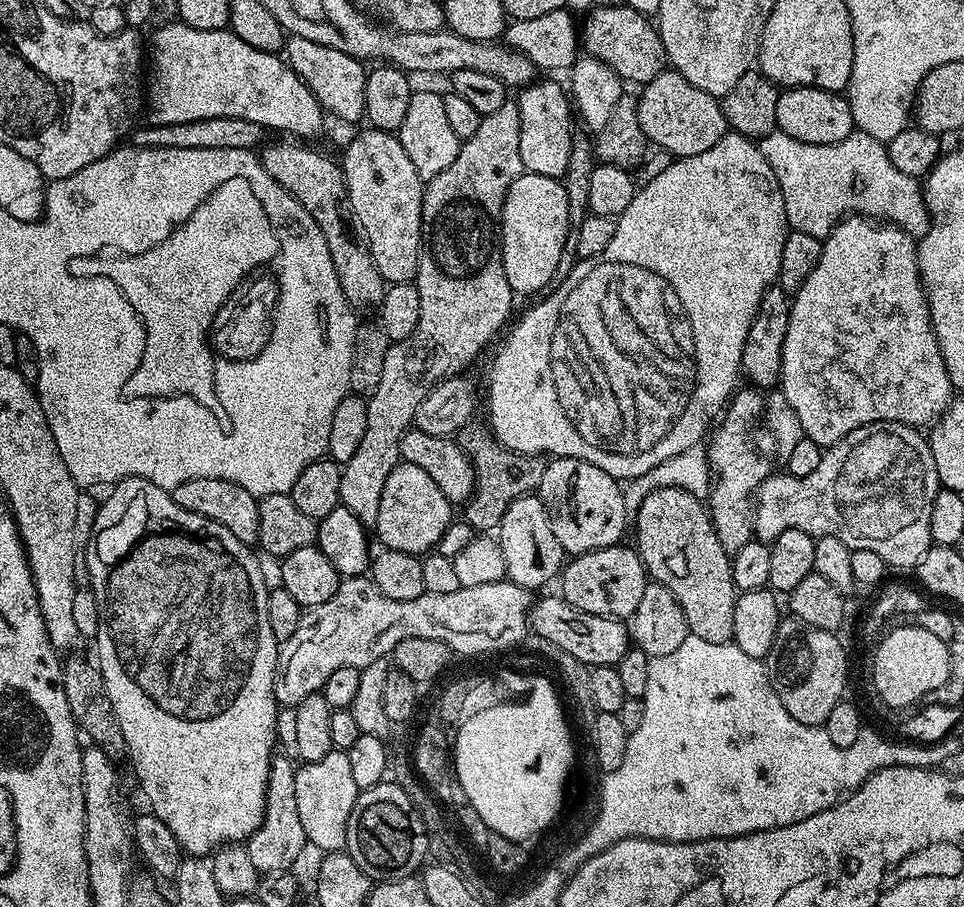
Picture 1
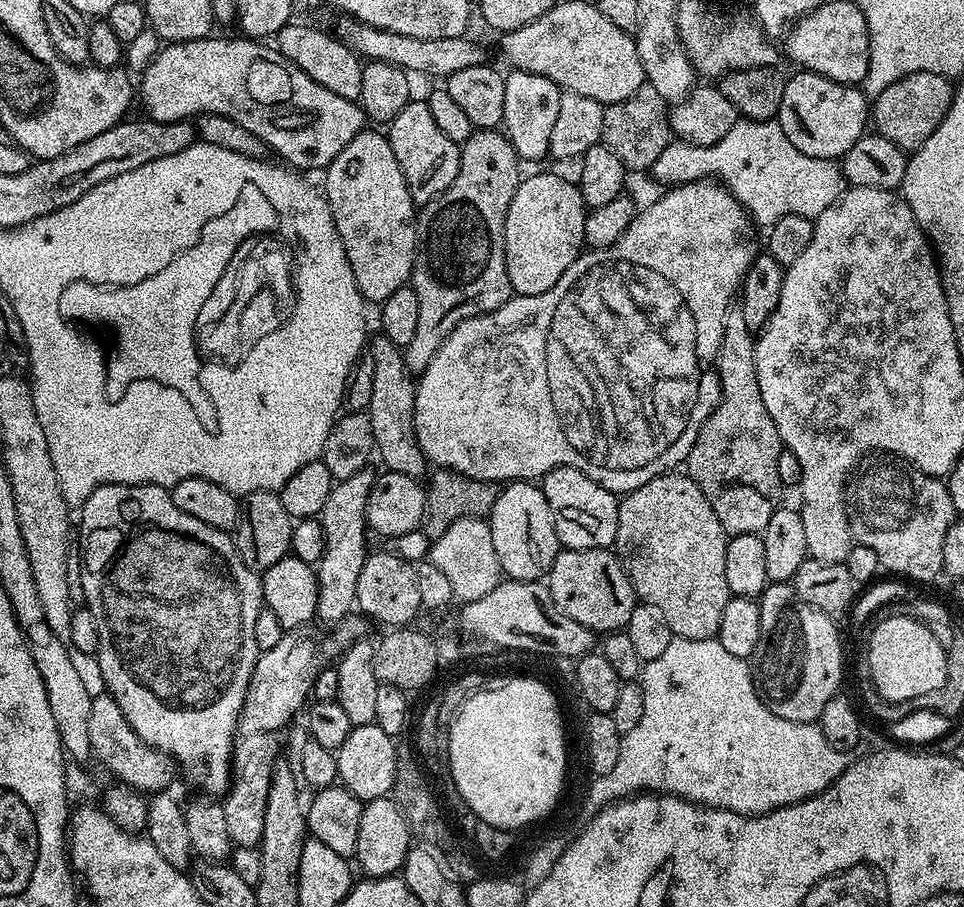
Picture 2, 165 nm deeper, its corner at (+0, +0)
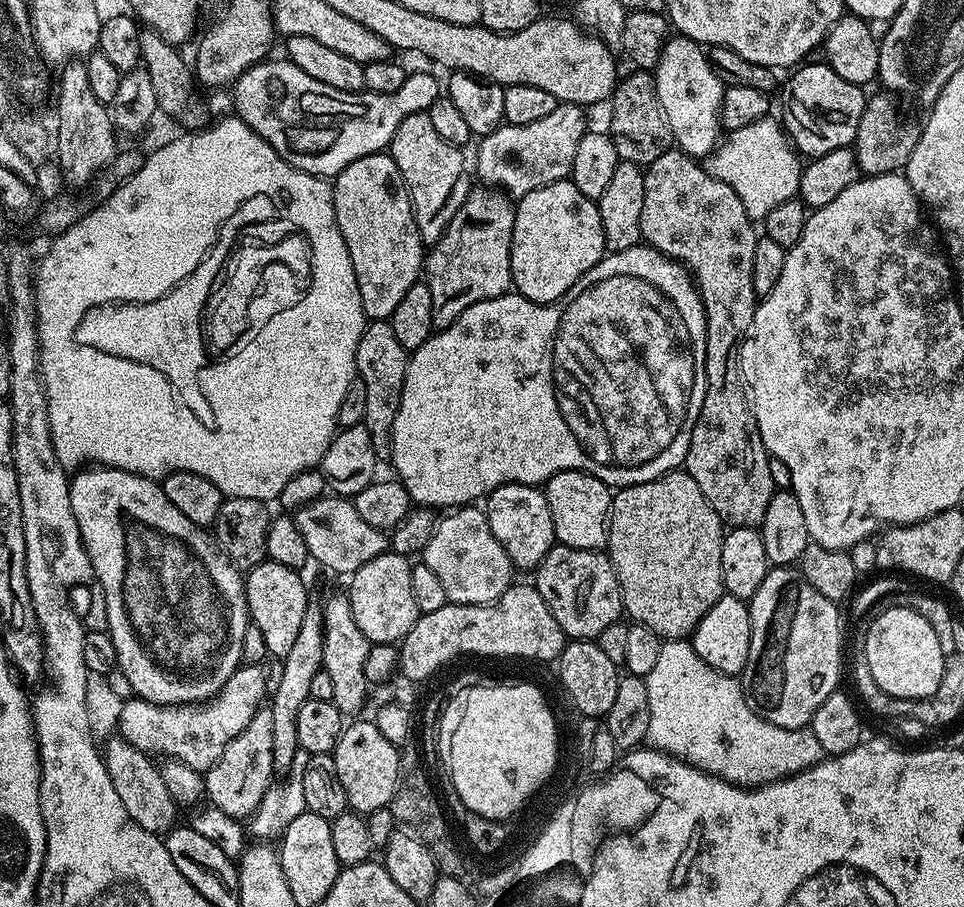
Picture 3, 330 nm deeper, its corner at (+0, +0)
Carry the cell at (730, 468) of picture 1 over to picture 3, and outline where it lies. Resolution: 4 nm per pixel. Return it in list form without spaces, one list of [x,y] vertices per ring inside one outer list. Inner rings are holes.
[[[669,150],[654,158],[654,162],[644,168],[644,181],[646,198],[642,198],[640,231],[643,243],[657,248],[662,255],[688,269],[696,281],[701,306],[706,314],[706,398],[702,402],[698,422],[694,422],[692,441],[682,468],[690,474],[690,478],[694,478],[694,482],[698,482],[698,490],[706,494],[706,502],[714,506],[725,525],[759,529],[762,518],[766,518],[766,506],[770,506],[770,498],[777,489],[774,478],[770,478],[769,454],[758,434],[754,414],[744,393],[744,381],[740,379],[740,366],[734,355],[754,318],[758,303],[754,290],[754,246],[758,232],[752,229],[755,228],[754,222],[746,214],[742,198],[738,198],[726,182],[710,175],[703,163],[684,152]]]

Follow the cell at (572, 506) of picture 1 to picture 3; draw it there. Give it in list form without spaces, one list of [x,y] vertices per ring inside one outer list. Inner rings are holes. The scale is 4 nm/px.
[[[559,472],[542,488],[554,518],[557,541],[571,548],[600,550],[608,543],[608,517],[612,510],[613,489],[589,472]]]

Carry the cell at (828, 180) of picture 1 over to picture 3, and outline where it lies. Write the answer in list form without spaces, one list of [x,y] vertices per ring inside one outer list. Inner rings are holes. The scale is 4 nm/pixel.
[[[767,116],[758,122],[750,122],[750,126],[742,126],[742,130],[728,132],[706,160],[708,173],[726,182],[726,186],[742,198],[742,206],[746,206],[746,214],[753,222],[763,221],[774,206],[793,199],[800,189],[802,164],[798,162],[799,155],[781,123],[772,119]]]

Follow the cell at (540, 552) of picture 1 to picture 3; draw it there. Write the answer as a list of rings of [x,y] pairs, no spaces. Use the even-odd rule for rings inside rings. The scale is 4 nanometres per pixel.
[[[503,484],[488,493],[482,507],[490,522],[490,530],[494,530],[494,538],[498,538],[498,542],[502,542],[502,550],[506,550],[513,569],[535,570],[539,568],[553,544],[557,543],[554,534],[554,518],[550,518],[550,506],[546,502],[543,491],[531,484]]]

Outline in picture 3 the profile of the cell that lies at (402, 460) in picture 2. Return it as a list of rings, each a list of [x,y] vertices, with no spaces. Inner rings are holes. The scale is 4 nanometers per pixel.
[[[373,320],[365,323],[364,333],[358,342],[356,370],[358,378],[366,386],[366,414],[364,424],[374,442],[377,457],[388,458],[392,455],[392,427],[398,414],[398,402],[402,382],[406,378],[406,366],[410,353],[398,342],[391,323],[387,320]]]

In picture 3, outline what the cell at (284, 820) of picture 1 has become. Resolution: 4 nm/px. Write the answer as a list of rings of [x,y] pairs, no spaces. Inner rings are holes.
[[[262,706],[250,718],[250,723],[238,738],[222,750],[222,758],[214,762],[214,766],[203,773],[204,795],[211,807],[230,814],[230,818],[244,822],[258,810],[266,790],[274,783],[274,733],[272,727],[272,709]]]

